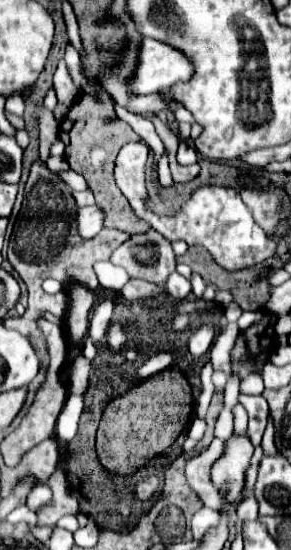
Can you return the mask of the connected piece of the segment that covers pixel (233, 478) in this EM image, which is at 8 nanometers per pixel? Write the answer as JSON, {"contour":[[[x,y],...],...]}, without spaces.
{"contour":[[[232,435],[226,445],[226,455],[212,467],[212,481],[226,491],[226,503],[242,499],[242,485],[254,447],[250,439]]]}

